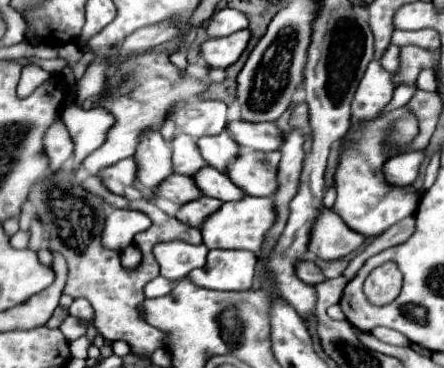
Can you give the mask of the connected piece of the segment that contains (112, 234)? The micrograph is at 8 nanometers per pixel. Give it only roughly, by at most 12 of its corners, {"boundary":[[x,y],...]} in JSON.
{"boundary":[[133,209],[107,215],[103,241],[125,249],[151,227],[151,219]]}

